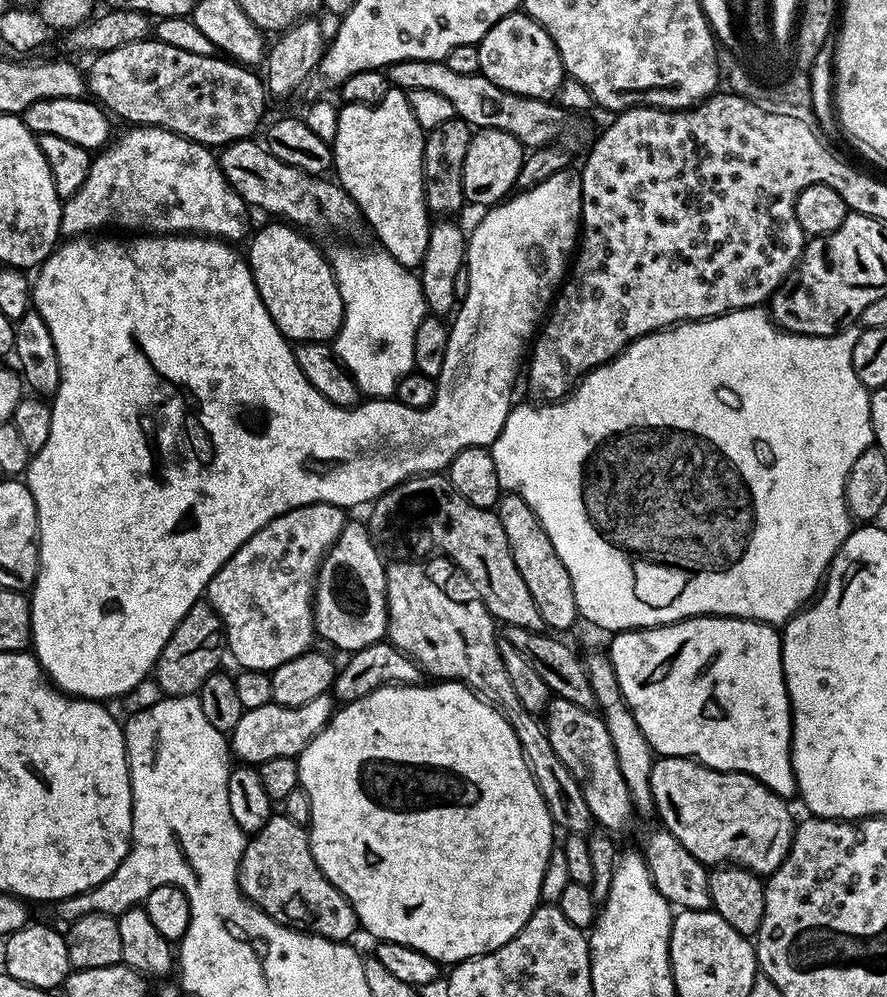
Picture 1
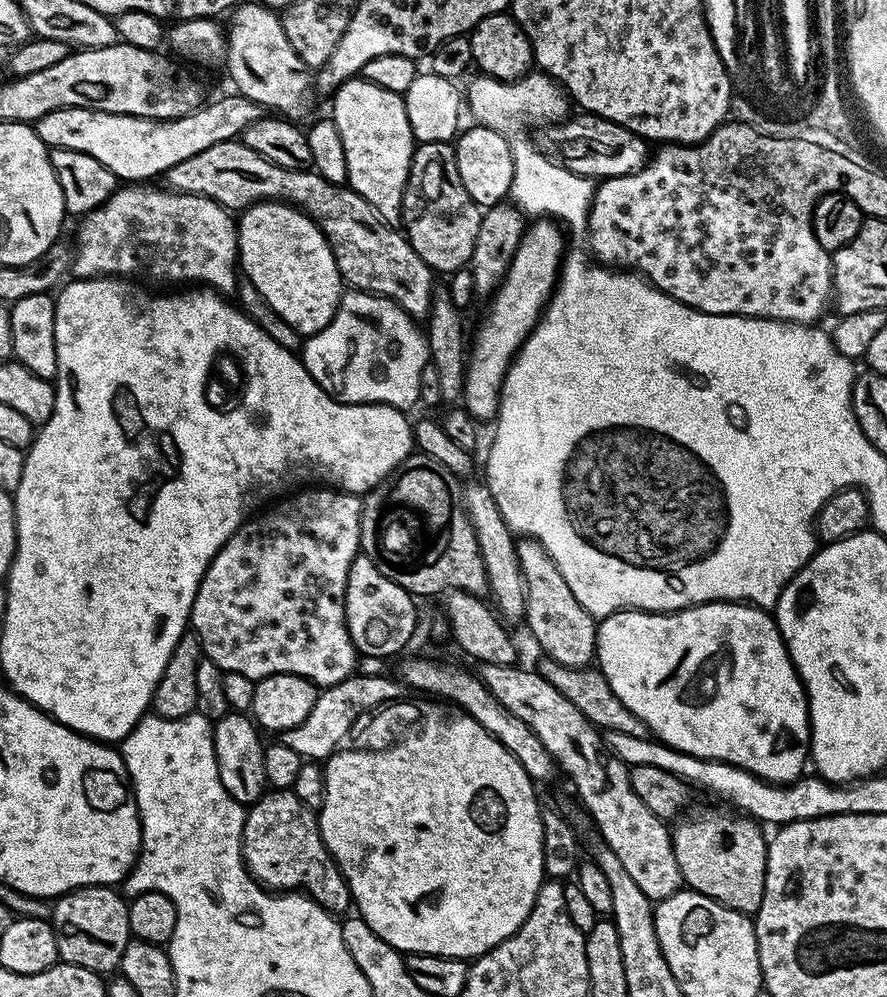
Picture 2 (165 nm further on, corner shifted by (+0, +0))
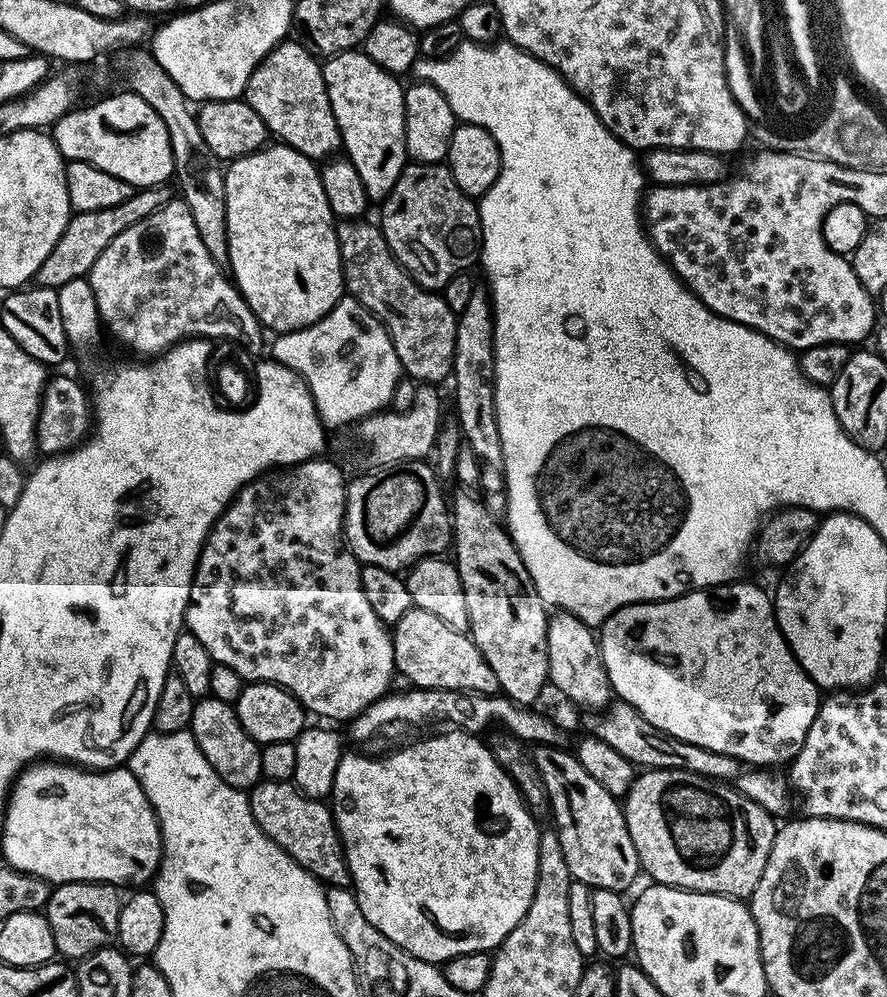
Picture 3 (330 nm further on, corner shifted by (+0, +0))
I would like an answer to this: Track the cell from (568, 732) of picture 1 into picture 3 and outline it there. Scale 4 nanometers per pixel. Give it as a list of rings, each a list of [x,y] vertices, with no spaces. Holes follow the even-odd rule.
[[[411,607],[398,618],[391,629],[396,671],[405,676],[409,685],[417,688],[481,692],[487,696],[501,691],[498,678],[482,656],[482,651],[472,641],[468,632],[453,630],[434,614],[418,607]]]

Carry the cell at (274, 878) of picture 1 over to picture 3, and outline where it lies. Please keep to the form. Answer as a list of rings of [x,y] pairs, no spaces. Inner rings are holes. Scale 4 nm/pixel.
[[[261,779],[248,792],[248,801],[258,826],[283,852],[290,854],[294,862],[301,864],[311,876],[315,876],[328,888],[352,888],[352,875],[348,869],[348,859],[344,857],[344,846],[340,843],[340,831],[336,829],[336,819],[332,817],[331,807],[324,800],[312,800],[302,794],[295,783]]]

